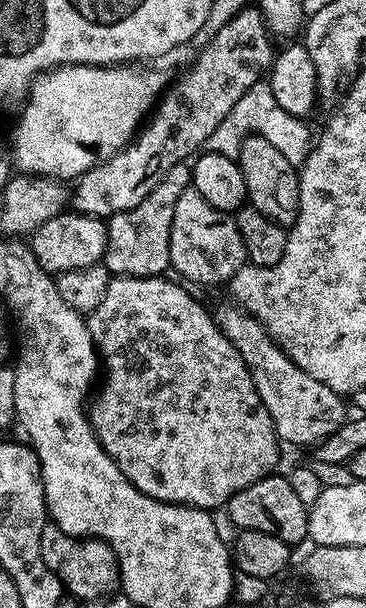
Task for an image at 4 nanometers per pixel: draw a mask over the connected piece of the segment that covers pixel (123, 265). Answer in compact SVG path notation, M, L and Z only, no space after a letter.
M183 162L172 166L160 182L156 182L156 190L140 202L140 206L132 206L132 210L124 210L120 214L106 220L106 253L101 263L116 276L161 276L170 268L170 235L172 234L172 214L176 210L176 198L185 188L191 187L192 168Z

